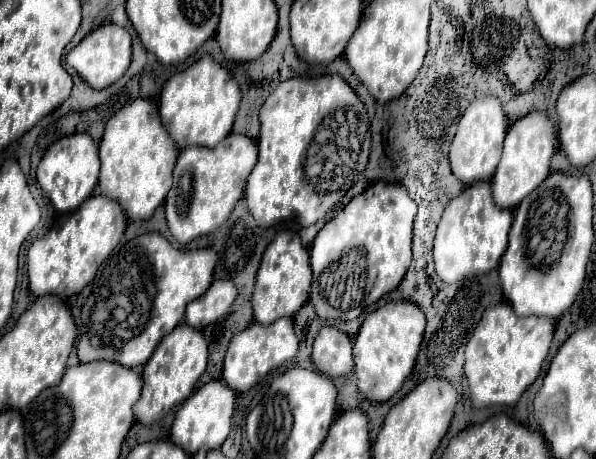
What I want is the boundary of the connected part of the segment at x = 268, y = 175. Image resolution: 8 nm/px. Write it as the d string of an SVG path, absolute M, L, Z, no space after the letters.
M323 75L319 79L295 77L277 85L277 89L263 103L259 119L259 161L249 173L245 187L247 209L257 219L257 225L271 227L277 221L295 215L301 227L309 227L315 221L331 215L345 193L357 183L357 177L363 173L369 159L369 117L357 93L339 75Z

